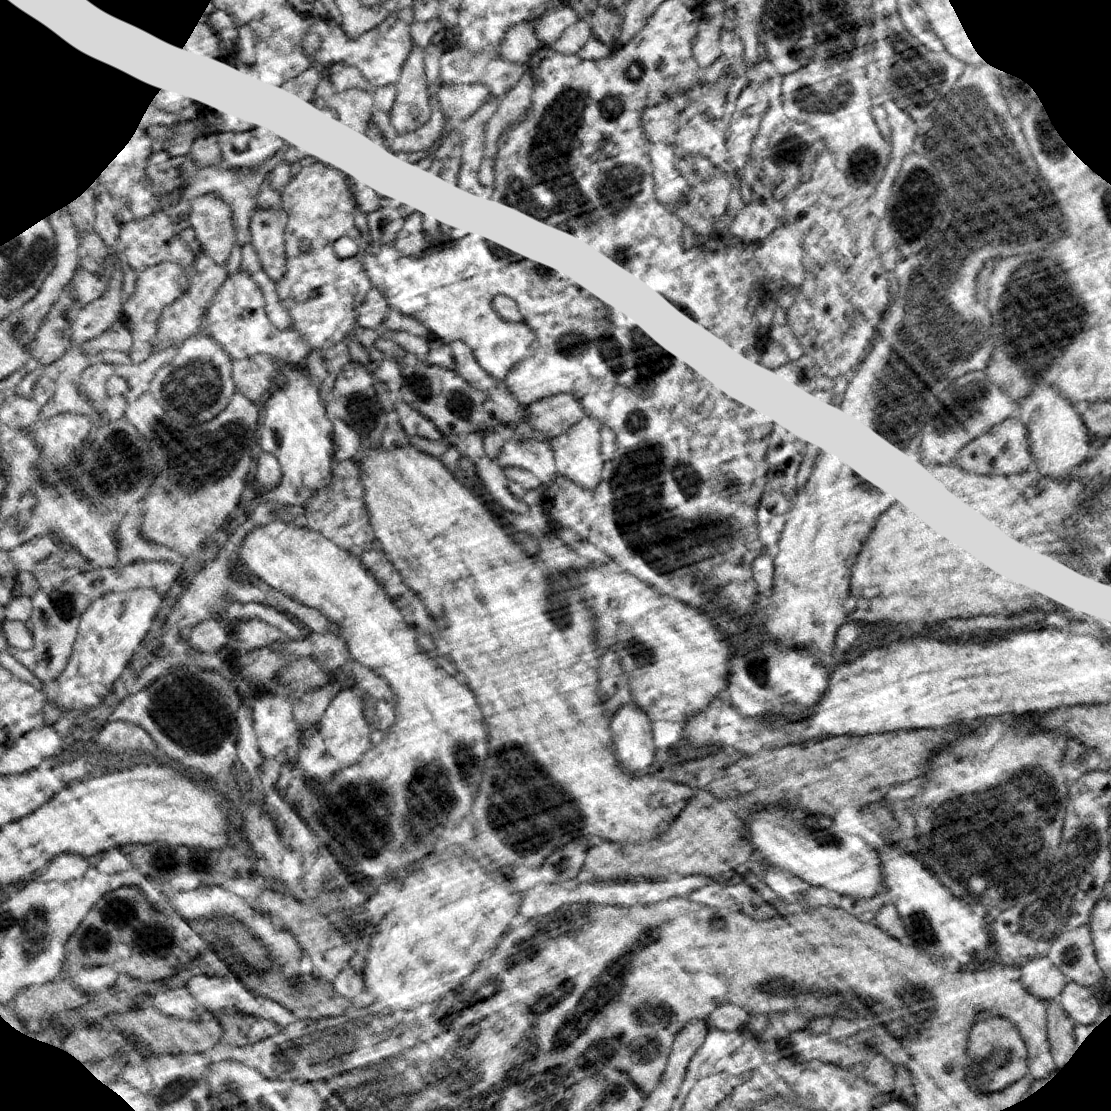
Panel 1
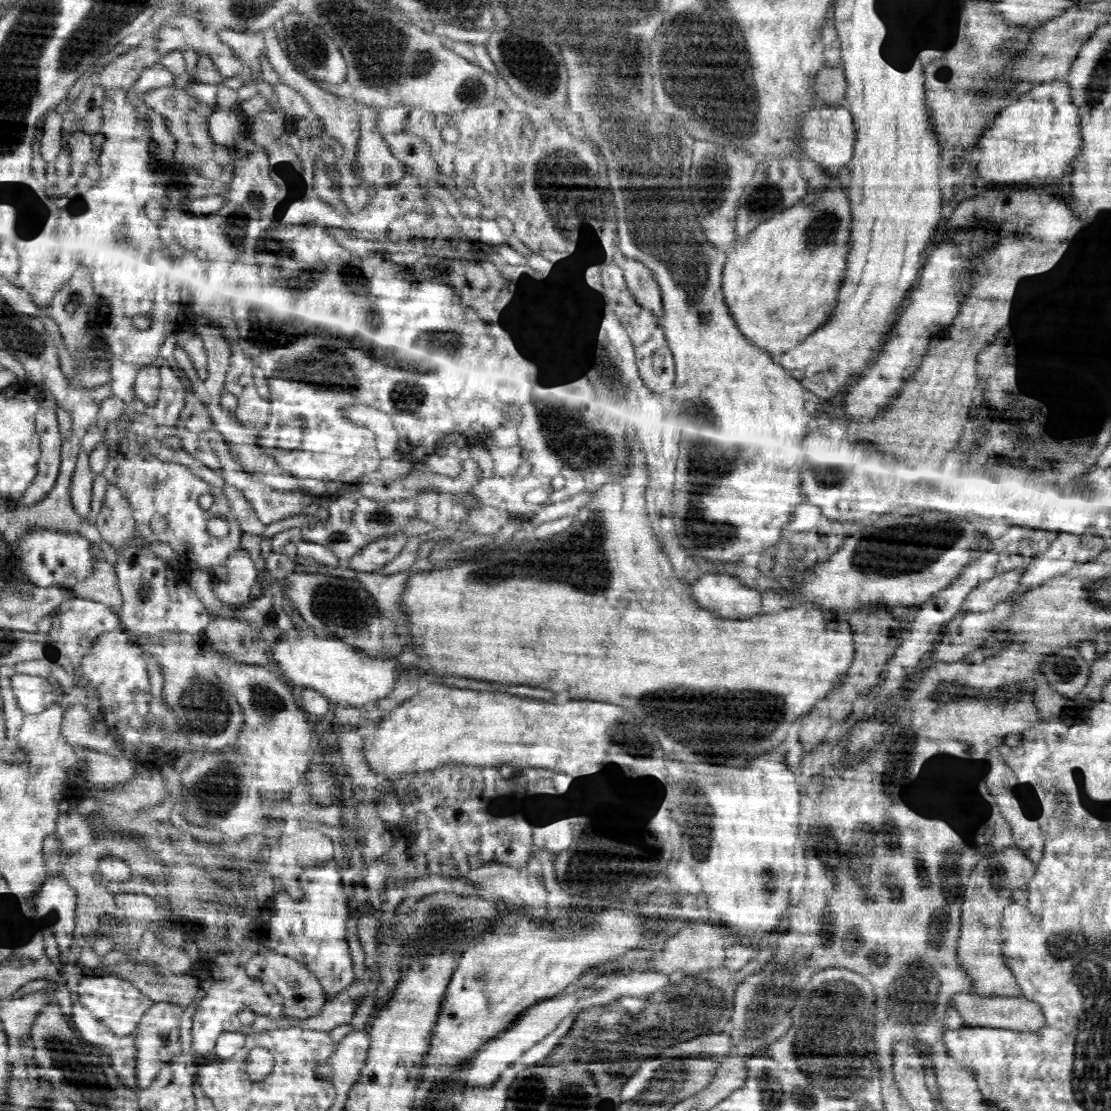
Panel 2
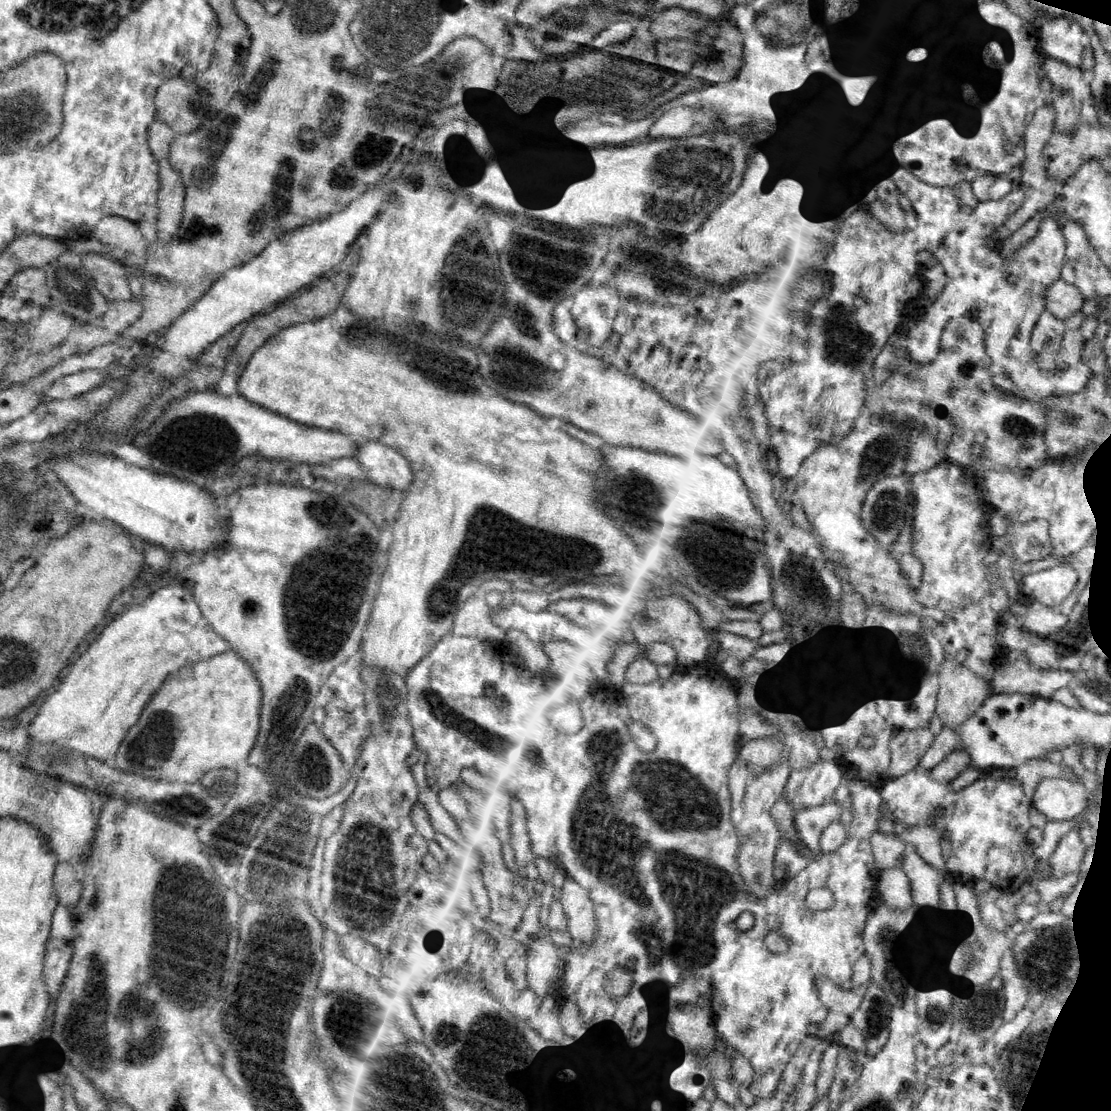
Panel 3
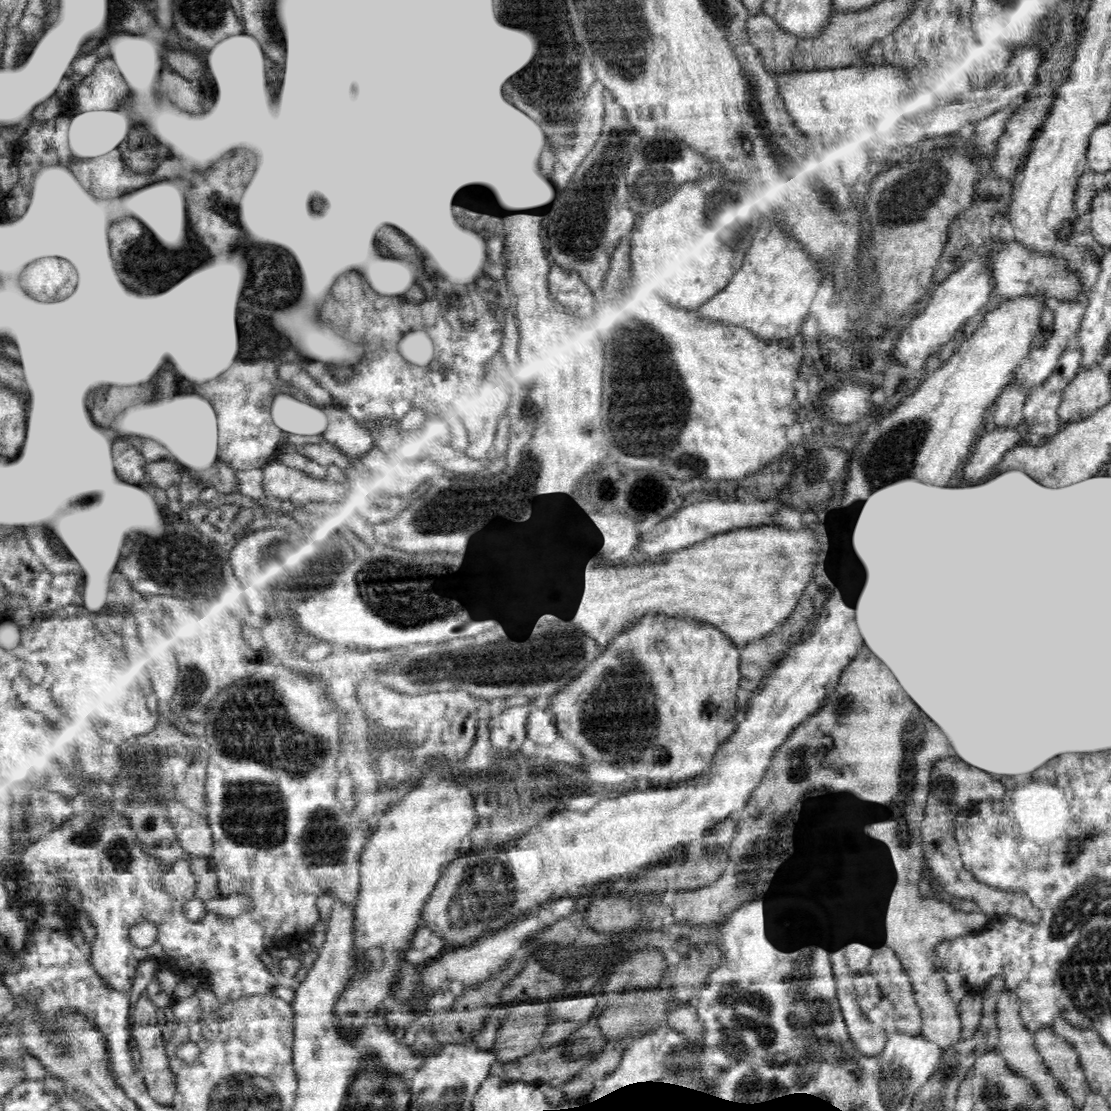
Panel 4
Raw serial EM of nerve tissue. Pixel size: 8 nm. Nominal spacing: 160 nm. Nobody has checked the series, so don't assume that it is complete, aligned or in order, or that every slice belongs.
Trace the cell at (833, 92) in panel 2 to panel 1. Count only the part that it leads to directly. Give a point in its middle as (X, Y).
(1100, 418)

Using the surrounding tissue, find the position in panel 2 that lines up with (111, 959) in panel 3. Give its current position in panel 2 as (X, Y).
(777, 38)

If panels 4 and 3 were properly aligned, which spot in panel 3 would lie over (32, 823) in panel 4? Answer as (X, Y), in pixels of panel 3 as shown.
(1063, 414)

